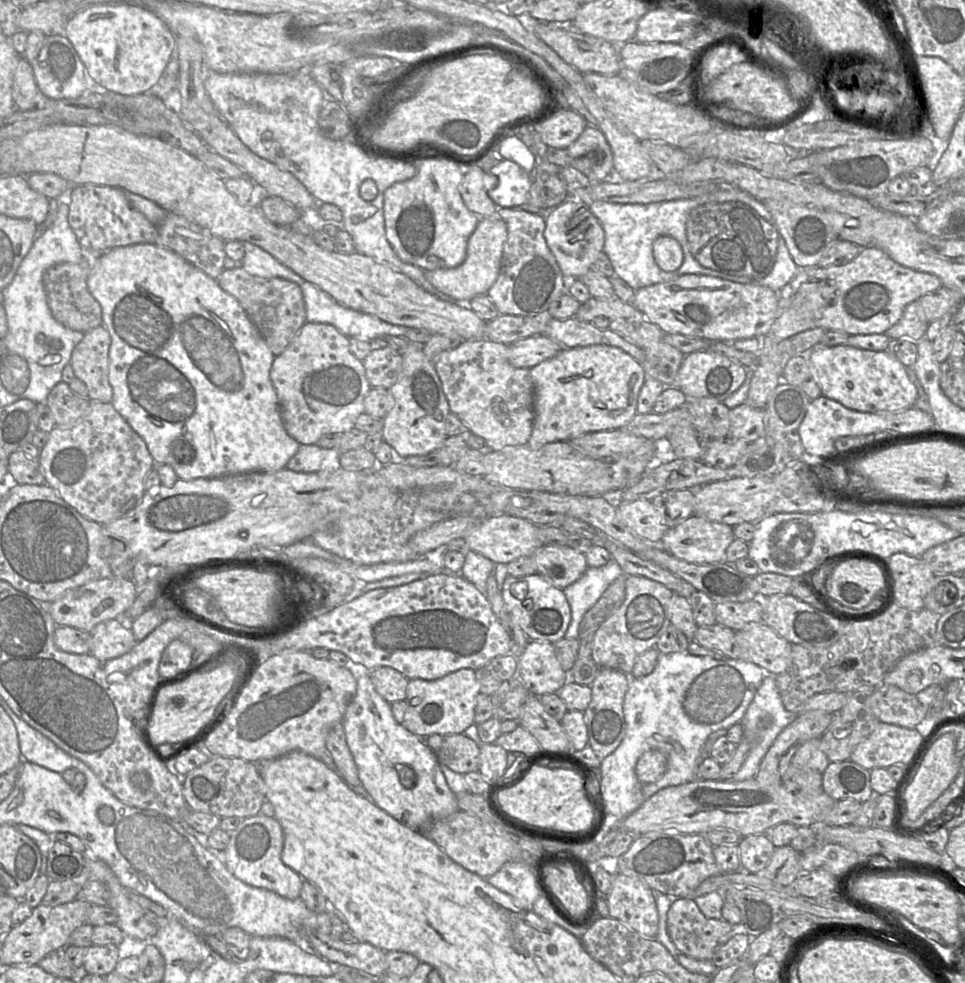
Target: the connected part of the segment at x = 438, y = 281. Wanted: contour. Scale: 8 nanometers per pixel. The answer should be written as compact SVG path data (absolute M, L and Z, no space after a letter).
M498 215L480 217L475 230L468 239L465 260L454 268L425 271L426 279L439 292L457 303L467 303L477 295L486 294L499 275L507 235L507 224L501 217Z

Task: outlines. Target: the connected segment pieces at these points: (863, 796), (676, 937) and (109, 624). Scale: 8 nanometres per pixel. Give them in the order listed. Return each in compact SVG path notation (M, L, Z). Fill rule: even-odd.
M851 760L829 763L822 774L822 790L835 801L854 799L864 803L874 797L870 770Z
M691 898L673 899L666 926L668 935L679 952L698 960L711 960L714 952L736 934L737 928L724 919L707 918Z
M117 619L97 624L91 635L90 654L99 660L118 658L129 652L137 643L131 629L127 629Z

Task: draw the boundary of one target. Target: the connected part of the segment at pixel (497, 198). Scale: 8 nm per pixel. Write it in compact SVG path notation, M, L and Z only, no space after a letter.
M504 159L489 170L496 178L496 185L487 190L497 207L518 207L527 202L527 194L531 187L531 175L511 160Z

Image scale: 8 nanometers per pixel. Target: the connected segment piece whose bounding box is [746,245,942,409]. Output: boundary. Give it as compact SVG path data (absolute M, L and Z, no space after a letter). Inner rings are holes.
M875 245L862 248L852 261L844 265L799 268L794 278L779 291L780 311L770 331L762 338L763 346L753 370L746 404L756 409L765 409L769 397L782 382L786 358L779 350L779 344L785 339L814 328L839 330L848 335L884 334L900 320L908 304L941 286L942 282L937 276L902 266Z

